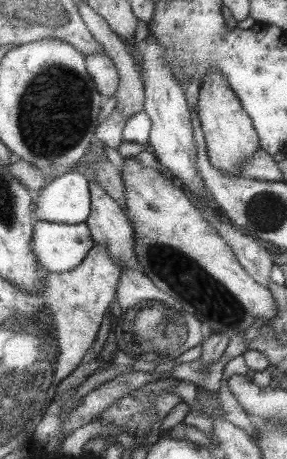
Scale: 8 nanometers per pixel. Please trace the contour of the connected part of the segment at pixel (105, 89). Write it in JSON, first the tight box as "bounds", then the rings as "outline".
{"bounds":[85,52,120,100],"outline":[[[95,52],[95,54],[87,54],[85,60],[89,75],[92,75],[104,100],[115,96],[115,92],[119,88],[120,73],[112,58],[107,54]]]}

